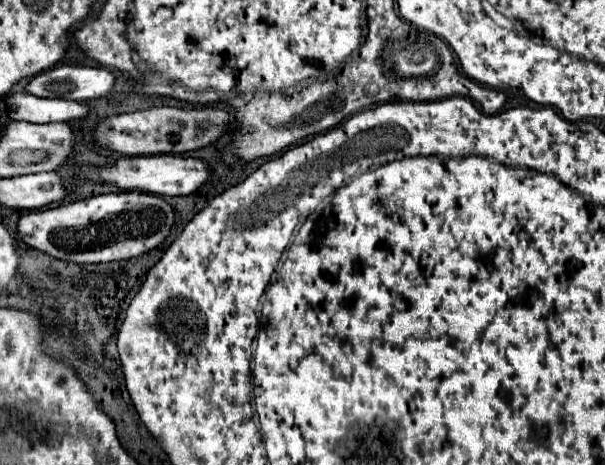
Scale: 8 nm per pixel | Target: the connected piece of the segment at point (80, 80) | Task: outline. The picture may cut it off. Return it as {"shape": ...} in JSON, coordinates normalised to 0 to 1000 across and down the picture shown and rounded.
{"shape":[[[94,140],[58,161],[41,200],[91,213],[117,209],[117,217],[147,217],[177,204],[190,183],[187,161],[167,144],[134,144],[134,140]]]}

